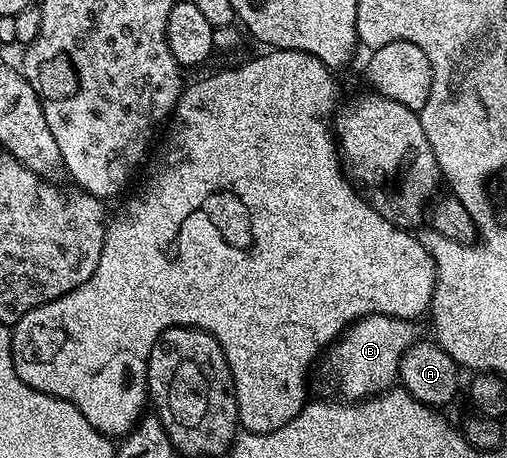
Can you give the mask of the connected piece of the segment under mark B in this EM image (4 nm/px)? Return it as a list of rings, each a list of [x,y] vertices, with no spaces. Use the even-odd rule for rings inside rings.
[[[374,313],[360,317],[344,337],[339,338],[328,352],[329,369],[339,389],[338,396],[351,403],[377,397],[396,384],[405,351],[415,344],[417,334],[410,320]]]

